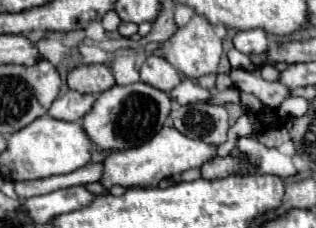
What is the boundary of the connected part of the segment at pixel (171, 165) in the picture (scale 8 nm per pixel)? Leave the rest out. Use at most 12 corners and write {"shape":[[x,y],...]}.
{"shape":[[164,127],[102,159],[102,187],[156,187],[214,147]]}

